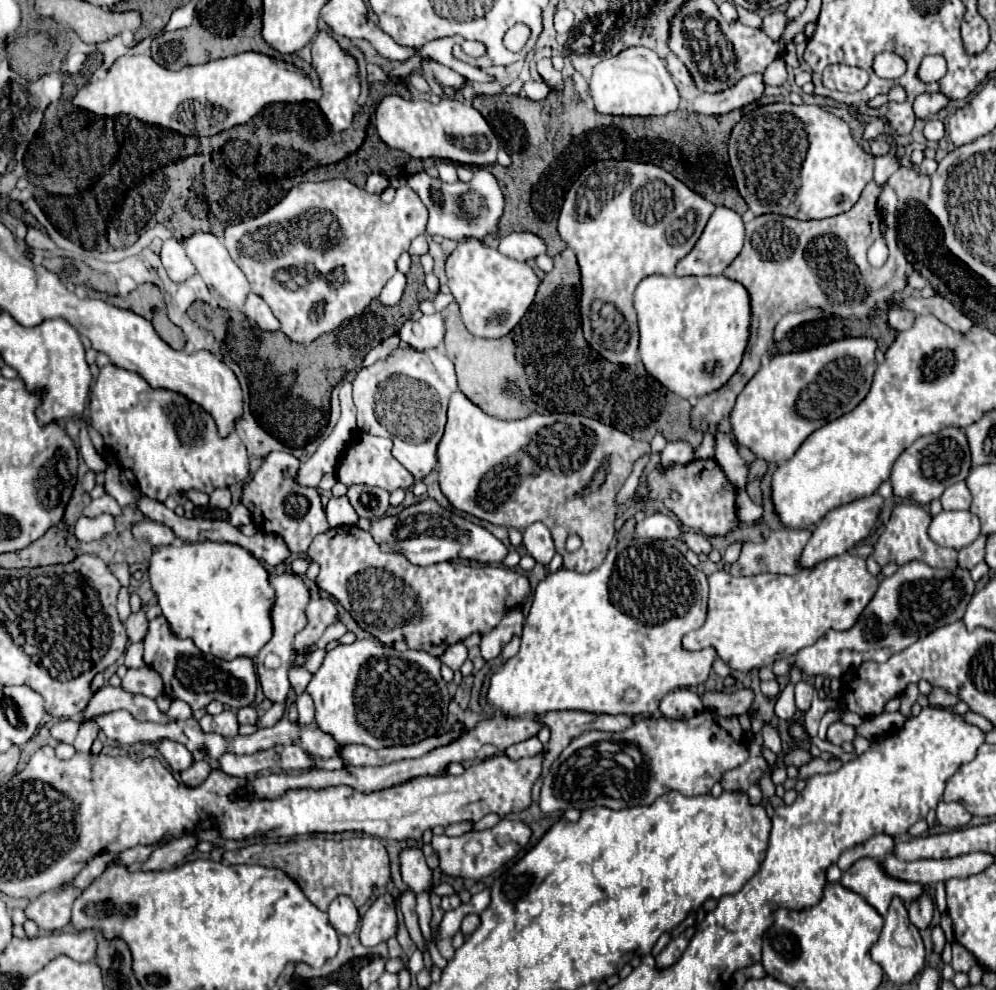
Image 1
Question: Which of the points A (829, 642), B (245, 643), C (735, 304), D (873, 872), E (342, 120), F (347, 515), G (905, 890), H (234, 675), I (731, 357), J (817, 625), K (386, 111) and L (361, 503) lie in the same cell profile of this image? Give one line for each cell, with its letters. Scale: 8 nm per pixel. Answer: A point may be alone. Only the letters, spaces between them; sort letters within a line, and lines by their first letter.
A
B
C I
D G
E
F
H
J
K
L

